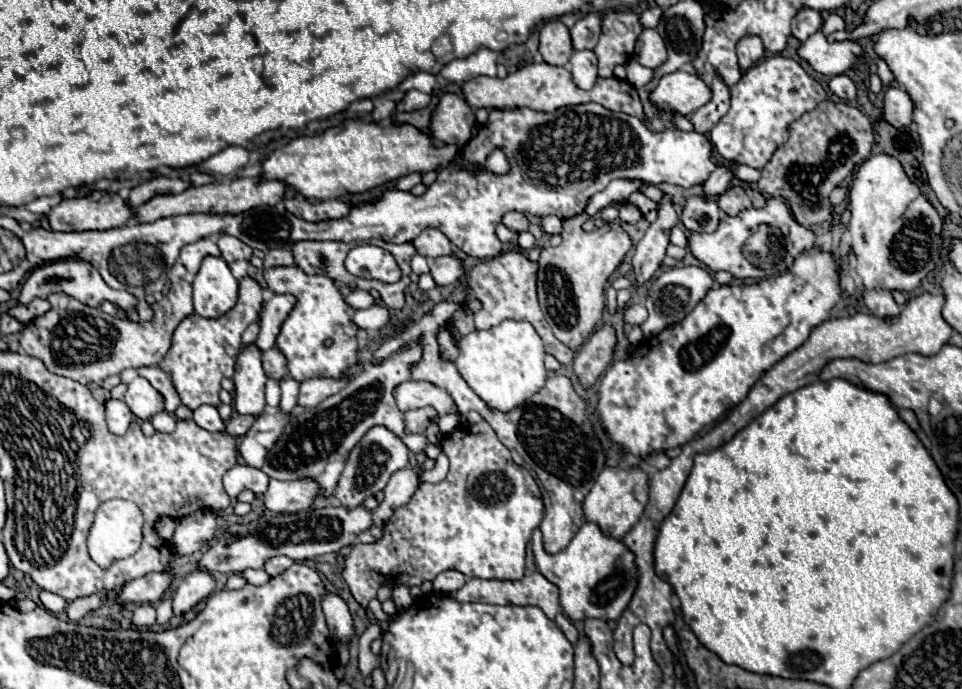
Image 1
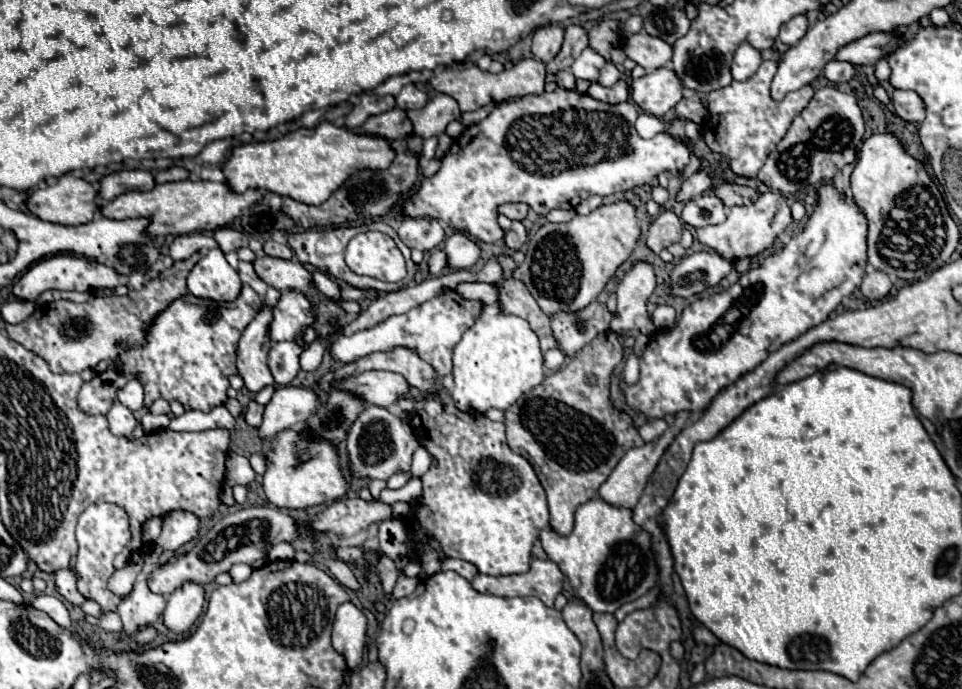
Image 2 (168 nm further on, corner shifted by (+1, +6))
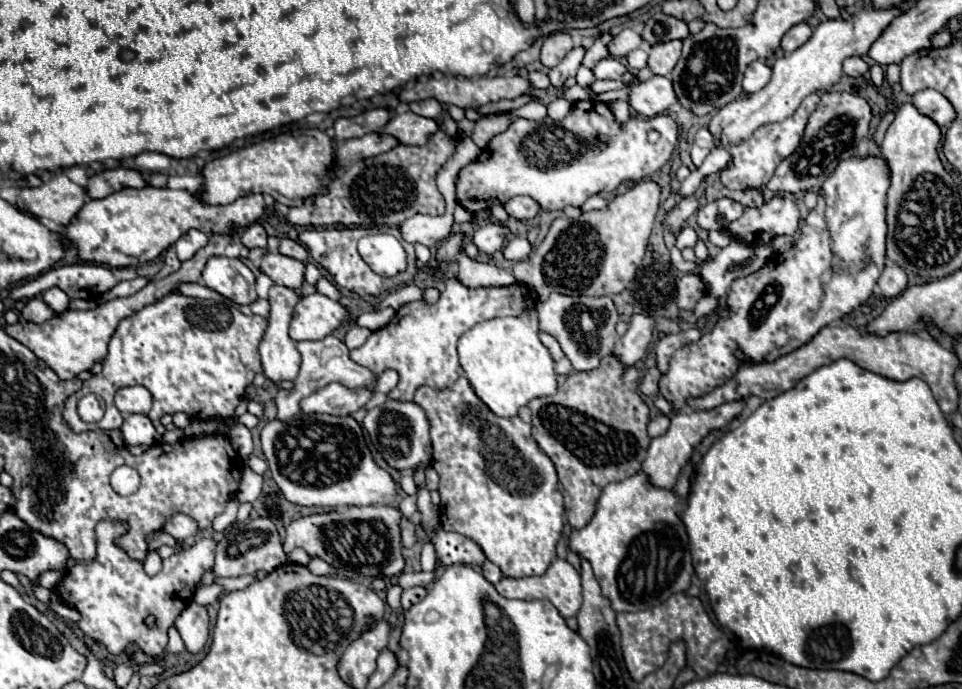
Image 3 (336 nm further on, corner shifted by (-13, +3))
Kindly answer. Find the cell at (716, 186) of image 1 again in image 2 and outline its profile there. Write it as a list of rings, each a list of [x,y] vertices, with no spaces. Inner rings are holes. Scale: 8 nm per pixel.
[[[700,170],[700,172],[696,172],[696,174],[692,174],[690,178],[684,180],[684,184],[682,184],[680,192],[678,192],[678,200],[686,202],[686,200],[690,200],[690,198],[696,198],[696,196],[712,190],[712,184],[714,184],[712,176]]]

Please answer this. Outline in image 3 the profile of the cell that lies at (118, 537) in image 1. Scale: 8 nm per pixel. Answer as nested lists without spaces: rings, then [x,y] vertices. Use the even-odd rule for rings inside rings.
[[[100,521],[96,527],[96,539],[98,539],[98,555],[94,557],[92,563],[86,565],[72,565],[66,569],[64,577],[56,585],[54,593],[70,607],[74,607],[80,613],[80,621],[76,623],[78,629],[104,645],[110,655],[122,655],[130,649],[138,649],[146,655],[160,655],[168,643],[168,629],[174,625],[176,617],[182,613],[182,609],[192,603],[196,585],[200,583],[200,577],[214,565],[214,551],[216,551],[216,541],[214,539],[198,539],[190,549],[184,549],[180,553],[175,553],[168,559],[163,560],[162,569],[154,576],[146,575],[144,565],[140,561],[134,561],[126,555],[124,549],[114,545],[114,539],[120,537],[128,527],[118,521]],[[146,615],[156,615],[156,627],[150,629],[144,625]]]

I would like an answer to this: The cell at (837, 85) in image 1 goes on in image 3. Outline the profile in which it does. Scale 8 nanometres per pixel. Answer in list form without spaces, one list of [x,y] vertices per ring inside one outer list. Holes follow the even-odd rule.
[[[848,57],[848,59],[844,61],[844,73],[850,75],[850,77],[860,77],[860,75],[864,75],[868,69],[870,69],[870,67],[868,67],[868,63],[866,63],[862,57]]]

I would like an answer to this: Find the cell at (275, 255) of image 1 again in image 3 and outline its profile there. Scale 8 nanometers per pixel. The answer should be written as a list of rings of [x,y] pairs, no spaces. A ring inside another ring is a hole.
[[[282,239],[280,241],[280,253],[282,255],[288,255],[288,257],[294,257],[298,261],[308,261],[308,251],[298,243],[298,241],[292,241],[292,239]]]

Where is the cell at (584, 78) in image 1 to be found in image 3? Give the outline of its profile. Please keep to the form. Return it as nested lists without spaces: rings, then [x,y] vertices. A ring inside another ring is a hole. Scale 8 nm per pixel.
[[[606,57],[592,71],[594,71],[596,79],[622,79],[622,75],[626,73],[626,67],[618,59]]]

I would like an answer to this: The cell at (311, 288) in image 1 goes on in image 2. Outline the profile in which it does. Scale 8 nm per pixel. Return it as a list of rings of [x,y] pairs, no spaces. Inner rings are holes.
[[[262,256],[254,260],[256,274],[276,290],[300,290],[304,296],[310,296],[312,274],[298,260],[280,260]]]

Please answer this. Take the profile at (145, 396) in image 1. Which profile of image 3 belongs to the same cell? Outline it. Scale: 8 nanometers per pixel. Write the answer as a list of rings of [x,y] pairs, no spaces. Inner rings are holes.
[[[132,385],[116,391],[114,405],[120,413],[142,413],[148,415],[152,409],[152,395],[142,385]]]

